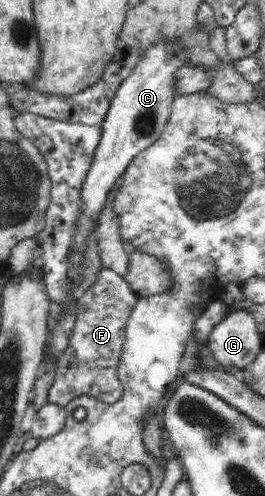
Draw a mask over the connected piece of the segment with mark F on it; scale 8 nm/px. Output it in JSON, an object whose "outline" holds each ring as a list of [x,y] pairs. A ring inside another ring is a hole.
{"outline":[[[101,268],[95,282],[76,299],[76,321],[68,347],[56,361],[53,384],[47,401],[66,407],[78,396],[90,396],[113,404],[123,396],[120,356],[125,342],[125,327],[139,298],[126,280],[110,268]]]}

